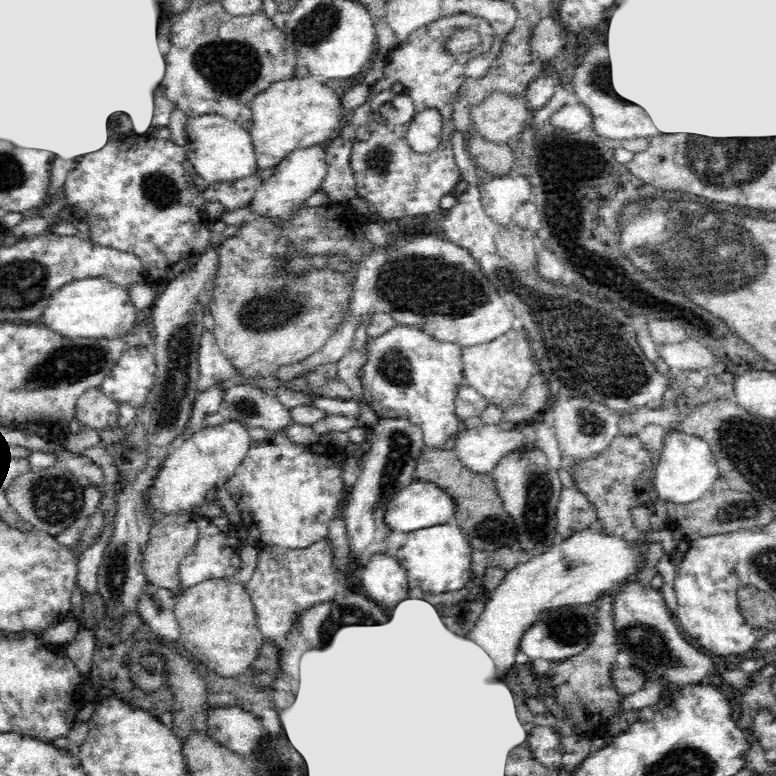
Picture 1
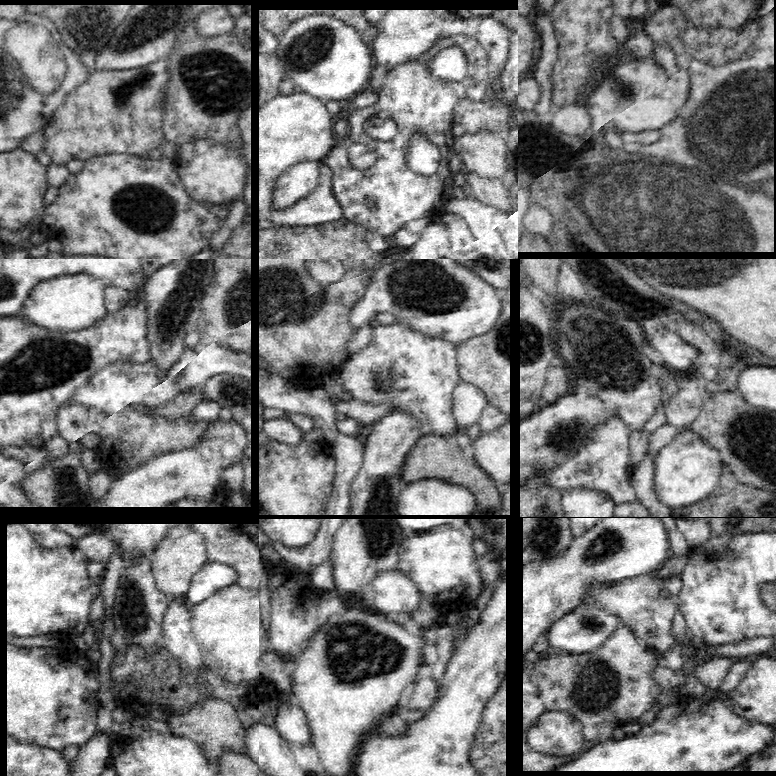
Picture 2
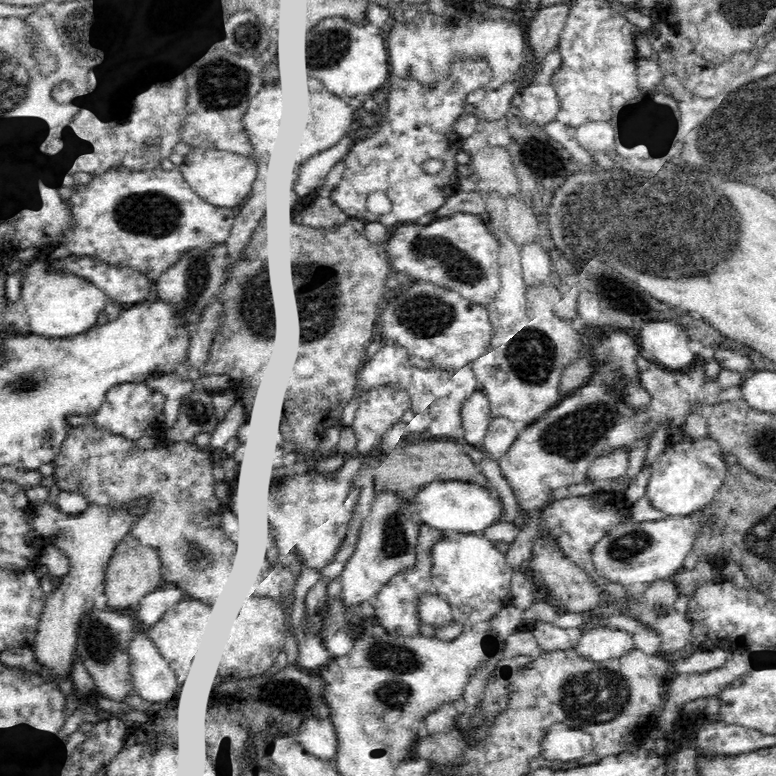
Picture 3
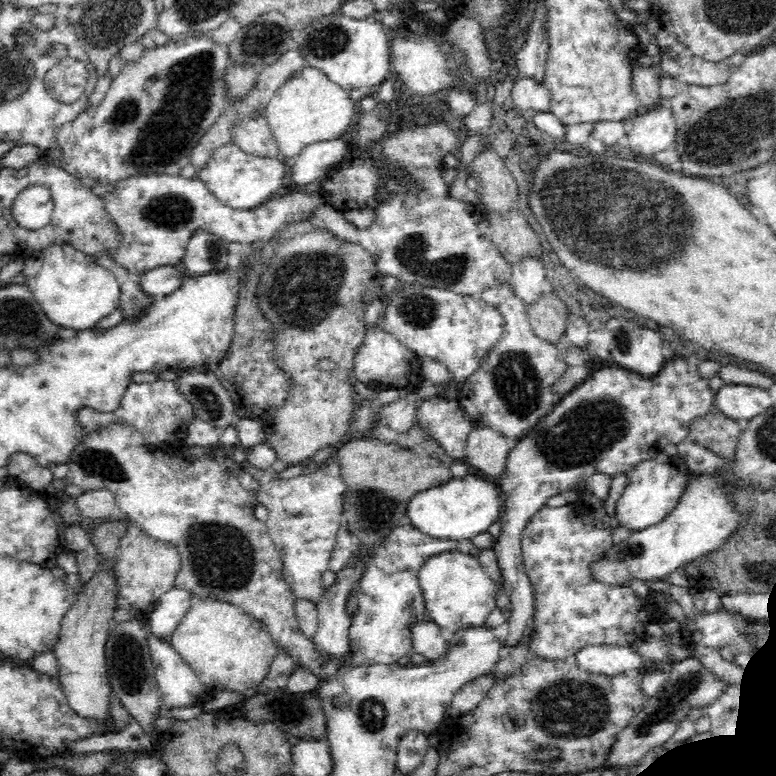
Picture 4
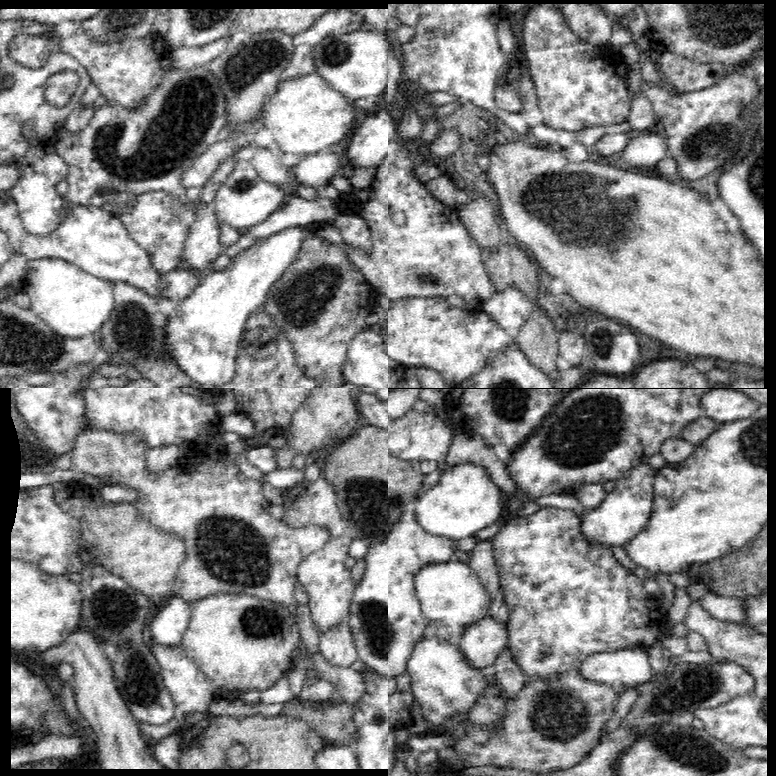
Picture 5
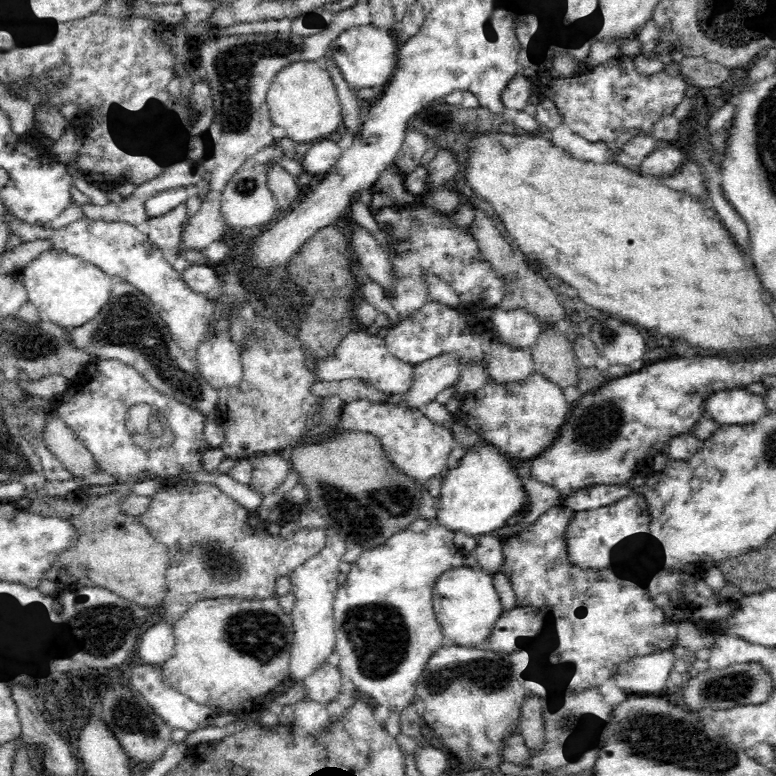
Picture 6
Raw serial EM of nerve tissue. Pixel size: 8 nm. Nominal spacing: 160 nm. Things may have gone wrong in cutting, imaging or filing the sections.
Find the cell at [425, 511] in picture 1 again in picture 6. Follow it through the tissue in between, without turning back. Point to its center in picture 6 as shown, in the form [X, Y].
[478, 497]

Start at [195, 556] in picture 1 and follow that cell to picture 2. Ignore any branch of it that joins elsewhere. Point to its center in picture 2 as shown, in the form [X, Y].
[214, 575]

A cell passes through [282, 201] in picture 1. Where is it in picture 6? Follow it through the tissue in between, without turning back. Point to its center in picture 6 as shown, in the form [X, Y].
[319, 160]

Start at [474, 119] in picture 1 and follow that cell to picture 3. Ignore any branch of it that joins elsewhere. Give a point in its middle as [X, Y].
[492, 167]

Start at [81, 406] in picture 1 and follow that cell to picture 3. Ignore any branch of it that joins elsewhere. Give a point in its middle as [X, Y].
[183, 519]

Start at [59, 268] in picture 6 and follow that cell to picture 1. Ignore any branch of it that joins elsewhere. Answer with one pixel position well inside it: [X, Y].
[90, 308]

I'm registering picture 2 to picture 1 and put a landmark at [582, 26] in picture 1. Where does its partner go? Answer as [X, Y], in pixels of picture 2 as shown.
[570, 25]

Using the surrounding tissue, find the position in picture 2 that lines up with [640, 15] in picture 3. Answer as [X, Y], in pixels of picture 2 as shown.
[627, 4]

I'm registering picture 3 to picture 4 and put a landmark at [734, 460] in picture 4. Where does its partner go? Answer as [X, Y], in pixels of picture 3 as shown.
[755, 453]

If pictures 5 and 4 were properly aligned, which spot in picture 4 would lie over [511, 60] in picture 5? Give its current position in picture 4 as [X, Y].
[524, 57]

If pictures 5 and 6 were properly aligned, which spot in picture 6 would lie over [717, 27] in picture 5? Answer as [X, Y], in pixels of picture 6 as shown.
[730, 24]

